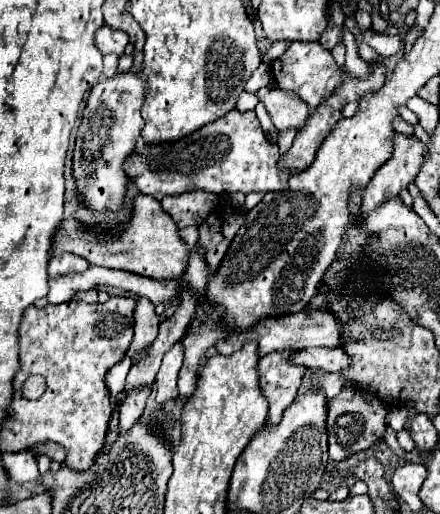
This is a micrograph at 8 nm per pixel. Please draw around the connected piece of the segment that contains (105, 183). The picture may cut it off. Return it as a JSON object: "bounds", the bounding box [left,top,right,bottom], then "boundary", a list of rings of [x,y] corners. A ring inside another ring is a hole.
{"bounds":[72,72,144,212],"boundary":[[[126,72],[98,82],[90,92],[90,98],[82,114],[82,124],[76,136],[72,174],[84,206],[92,212],[118,212],[124,208],[124,198],[128,190],[124,162],[132,154],[136,138],[144,128],[144,118],[140,116],[144,90],[144,76]]]}

